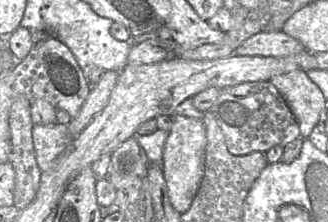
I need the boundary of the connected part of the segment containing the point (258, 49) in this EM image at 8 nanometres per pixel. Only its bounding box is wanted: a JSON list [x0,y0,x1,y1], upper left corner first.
[234,30,305,57]

